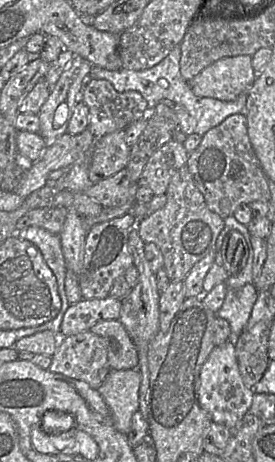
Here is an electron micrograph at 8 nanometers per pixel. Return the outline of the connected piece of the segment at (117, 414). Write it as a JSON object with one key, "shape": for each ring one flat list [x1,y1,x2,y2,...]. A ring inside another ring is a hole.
{"shape":[[137,368,112,371,97,388,111,412,115,427,125,435,131,432,132,416,139,411,141,380]]}

